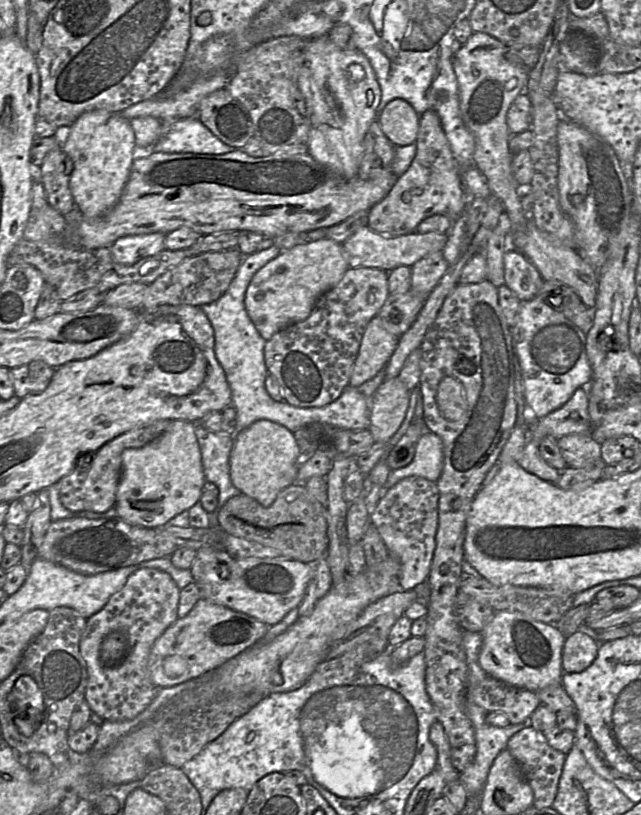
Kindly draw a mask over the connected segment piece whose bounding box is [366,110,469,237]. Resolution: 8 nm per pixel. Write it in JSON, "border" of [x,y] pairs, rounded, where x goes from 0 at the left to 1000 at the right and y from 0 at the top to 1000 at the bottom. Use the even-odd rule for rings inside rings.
{"border":[[[666,135],[654,142],[646,177],[649,188],[638,206],[619,218],[605,238],[574,258],[571,277],[601,291],[643,286],[658,270],[676,264],[693,264],[707,271],[727,259],[730,252],[716,205],[679,135]]]}

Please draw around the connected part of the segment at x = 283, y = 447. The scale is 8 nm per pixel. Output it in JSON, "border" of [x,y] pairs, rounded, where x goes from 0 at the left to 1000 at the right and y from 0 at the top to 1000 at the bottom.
{"border":[[[401,515],[365,534],[357,562],[359,587],[378,606],[417,622],[437,602],[463,591],[473,562],[457,530],[421,515]]]}

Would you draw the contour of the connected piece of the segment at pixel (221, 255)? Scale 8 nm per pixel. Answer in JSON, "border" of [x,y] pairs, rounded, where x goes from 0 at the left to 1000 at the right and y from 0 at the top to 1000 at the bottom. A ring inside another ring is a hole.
{"border":[[[370,307],[323,309],[295,315],[265,329],[231,350],[222,379],[232,382],[254,374],[298,374],[312,377],[345,364],[363,344],[379,313]]]}

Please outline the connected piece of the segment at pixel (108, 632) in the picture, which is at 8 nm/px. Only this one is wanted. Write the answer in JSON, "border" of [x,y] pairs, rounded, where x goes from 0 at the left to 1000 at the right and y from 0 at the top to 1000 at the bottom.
{"border":[[[240,697],[217,698],[156,750],[136,760],[123,789],[125,802],[137,826],[131,858],[144,875],[158,883],[195,885],[211,881],[232,866],[251,845],[236,836],[231,809],[242,787],[278,760],[279,731],[281,723],[262,703]]]}

